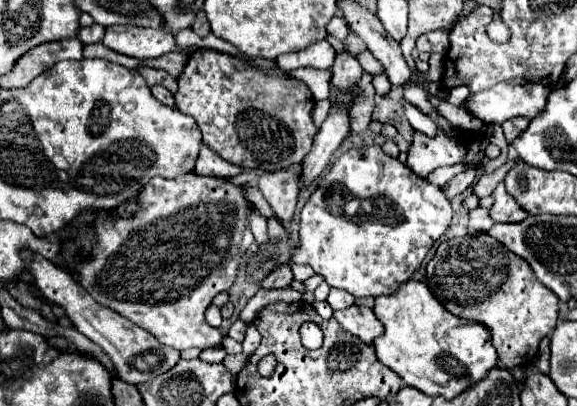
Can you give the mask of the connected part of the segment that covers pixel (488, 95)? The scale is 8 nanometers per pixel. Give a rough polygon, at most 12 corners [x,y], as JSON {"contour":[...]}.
{"contour":[[501,81],[463,109],[485,123],[535,117],[547,85]]}

